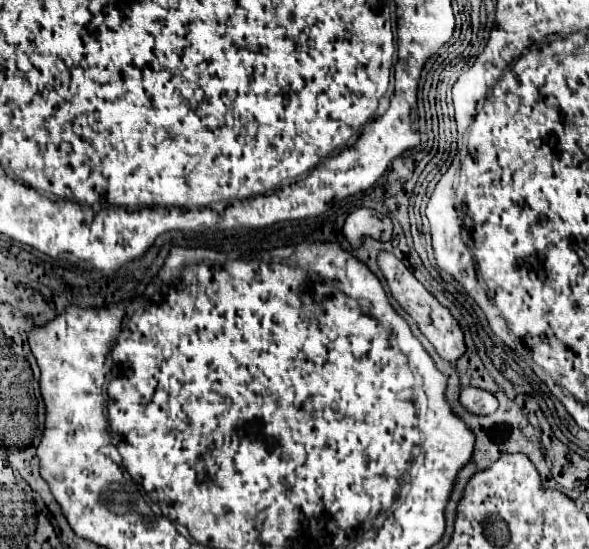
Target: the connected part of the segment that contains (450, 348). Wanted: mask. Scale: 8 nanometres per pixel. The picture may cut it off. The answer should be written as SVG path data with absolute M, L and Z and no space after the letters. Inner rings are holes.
M379 253L379 267L387 279L387 285L391 289L391 295L399 301L399 305L417 321L421 333L435 345L437 353L445 359L445 361L453 361L453 359L459 359L467 347L465 347L465 335L463 335L463 329L459 325L459 321L451 315L451 311L447 307L443 307L417 279L415 275L391 253Z

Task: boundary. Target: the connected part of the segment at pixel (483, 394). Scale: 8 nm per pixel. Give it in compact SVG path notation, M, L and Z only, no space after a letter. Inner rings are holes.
M467 387L461 391L461 403L475 415L489 415L489 413L495 413L499 407L493 393L485 389L475 389L475 387Z

